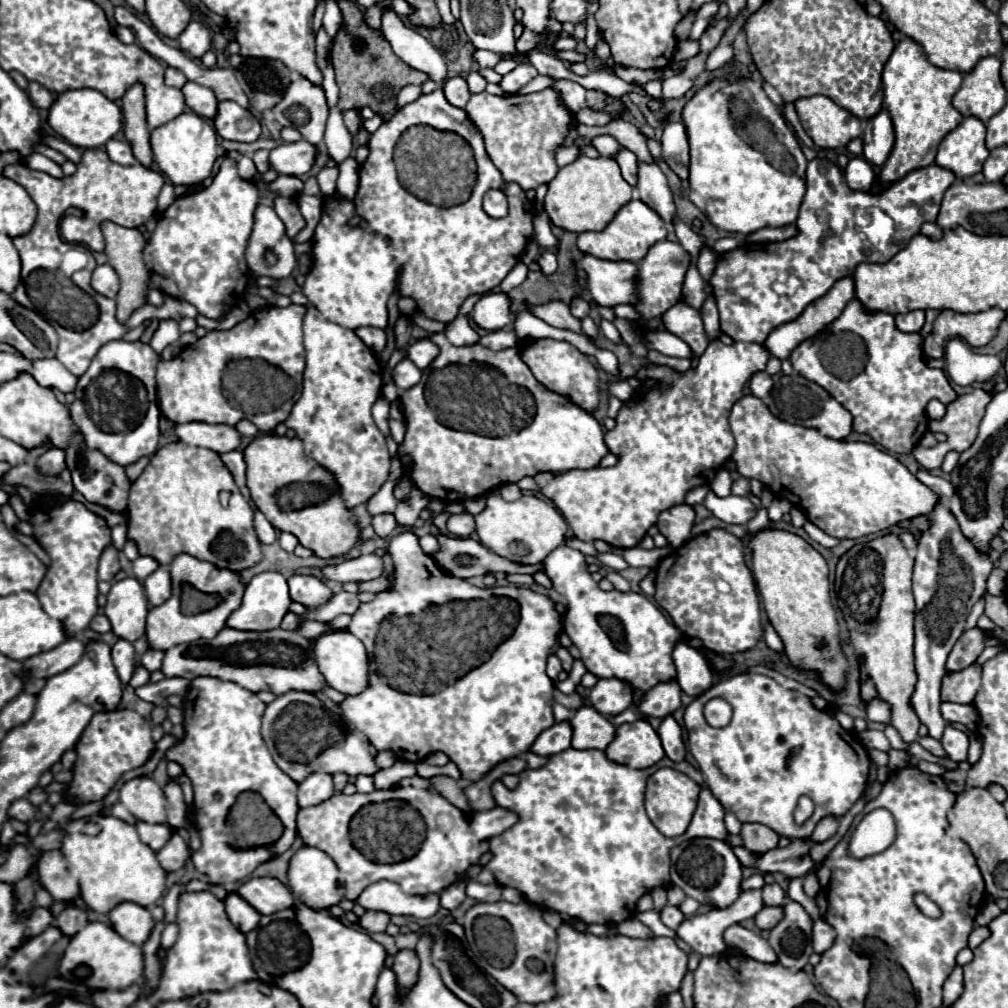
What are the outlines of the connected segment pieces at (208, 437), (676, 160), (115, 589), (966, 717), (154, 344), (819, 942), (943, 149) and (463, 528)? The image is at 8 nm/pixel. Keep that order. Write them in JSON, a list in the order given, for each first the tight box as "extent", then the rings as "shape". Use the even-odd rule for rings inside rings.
[{"extent":[173,422,241,452],"shape":[[[185,422],[175,424],[173,432],[179,442],[191,444],[191,446],[203,446],[215,452],[231,452],[237,450],[241,442],[241,434],[235,428],[229,426],[217,426],[217,424],[205,424],[205,422]]]},{"extent":[661,122,689,180],"shape":[[[681,122],[669,124],[663,130],[661,148],[663,148],[663,158],[669,164],[669,168],[681,180],[687,180],[689,178],[689,138]]]},{"extent":[105,578,147,642],"shape":[[[123,578],[111,584],[107,594],[105,616],[109,618],[113,632],[119,638],[135,642],[145,634],[147,598],[137,578]]]},{"extent":[941,702,977,730],"shape":[[[943,702],[941,704],[941,714],[947,722],[961,722],[963,726],[967,726],[967,730],[977,728],[977,710],[971,704]]]},{"extent":[149,320,181,356],"shape":[[[161,320],[161,322],[159,322],[159,330],[155,332],[155,336],[151,338],[149,344],[151,344],[151,348],[161,356],[163,348],[169,346],[169,344],[173,344],[173,342],[177,342],[179,336],[181,336],[181,332],[179,332],[175,320]]]},{"extent":[813,918,835,954],"shape":[[[819,918],[819,920],[813,922],[813,950],[817,954],[821,954],[827,948],[831,948],[833,936],[835,936],[833,928],[829,928],[829,924],[823,918]]]},{"extent":[937,118,989,178],"shape":[[[965,118],[945,140],[939,144],[937,164],[955,172],[957,178],[969,178],[975,172],[981,172],[983,162],[989,158],[985,146],[987,126],[975,118]]]},{"extent":[447,514,475,536],"shape":[[[453,514],[447,522],[447,528],[455,536],[469,536],[475,530],[475,520],[471,514]]]}]

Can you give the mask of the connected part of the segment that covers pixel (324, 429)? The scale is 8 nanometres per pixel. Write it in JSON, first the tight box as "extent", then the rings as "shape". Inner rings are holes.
{"extent":[285,306,389,510],"shape":[[[309,306],[303,320],[303,344],[307,352],[303,392],[297,404],[293,406],[293,412],[285,420],[285,426],[295,432],[295,436],[305,444],[317,464],[333,474],[345,508],[353,510],[355,506],[367,502],[381,488],[389,472],[387,442],[371,416],[371,408],[381,394],[381,366],[373,350],[365,346],[365,342],[353,330],[325,320],[321,312],[317,312],[317,308],[313,306]]]}

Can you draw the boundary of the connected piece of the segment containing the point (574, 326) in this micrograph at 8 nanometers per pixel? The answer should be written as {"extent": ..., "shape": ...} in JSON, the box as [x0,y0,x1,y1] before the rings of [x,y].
{"extent":[531,302,581,334],"shape":[[[549,302],[543,306],[533,306],[531,314],[535,314],[537,318],[545,320],[547,324],[555,328],[565,328],[565,330],[581,334],[581,322],[569,312],[569,306],[563,302]]]}

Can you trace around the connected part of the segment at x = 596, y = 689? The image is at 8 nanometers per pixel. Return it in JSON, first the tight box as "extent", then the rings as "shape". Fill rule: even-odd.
{"extent":[589,678,633,716],"shape":[[[601,678],[591,688],[589,700],[597,712],[613,716],[627,710],[633,704],[633,688],[617,678]]]}

